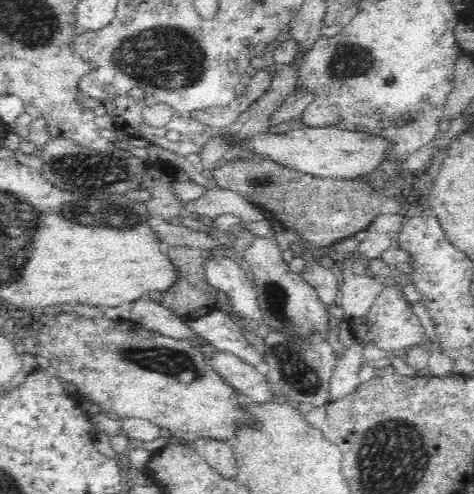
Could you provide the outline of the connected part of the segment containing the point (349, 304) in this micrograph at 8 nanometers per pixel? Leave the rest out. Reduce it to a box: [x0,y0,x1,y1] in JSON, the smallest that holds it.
[338,267,384,321]

